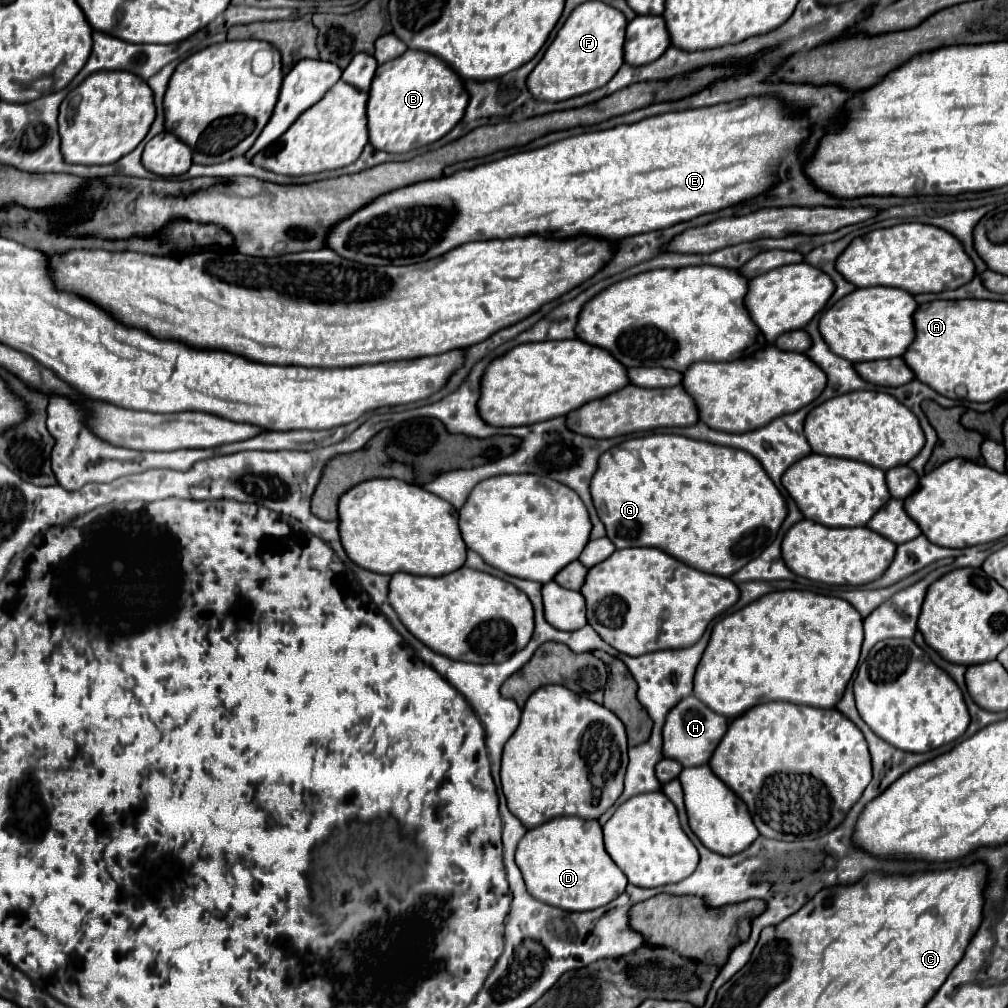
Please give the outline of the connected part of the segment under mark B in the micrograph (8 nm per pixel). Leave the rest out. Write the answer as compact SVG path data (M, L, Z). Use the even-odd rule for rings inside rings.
M407 51L405 55L401 55L401 59L393 59L393 63L377 67L367 103L369 141L375 149L389 153L405 153L431 145L461 121L467 101L469 93L463 87L463 79L451 67L445 67L445 63L441 63L441 59L437 59L435 55L425 55L425 51Z

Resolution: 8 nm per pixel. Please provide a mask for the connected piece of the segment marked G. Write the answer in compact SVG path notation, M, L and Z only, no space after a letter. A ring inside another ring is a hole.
M655 433L615 445L599 457L599 469L591 479L589 491L607 537L617 549L655 547L693 569L711 575L715 573L719 577L731 577L749 563L749 559L761 555L761 551L773 543L783 519L787 517L781 493L753 455L683 435Z

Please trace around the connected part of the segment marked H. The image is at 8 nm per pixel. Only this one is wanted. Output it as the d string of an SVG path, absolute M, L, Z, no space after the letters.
M689 695L677 703L665 719L663 725L663 757L677 759L683 767L695 767L709 763L717 743L727 731L727 717L711 711L705 703L701 703L695 695Z

